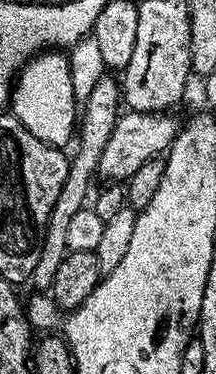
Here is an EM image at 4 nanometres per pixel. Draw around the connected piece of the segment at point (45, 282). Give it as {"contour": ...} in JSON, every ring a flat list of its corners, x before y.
{"contour":[[103,76,100,80,96,80,96,88,92,88,91,95,88,96,88,100,84,103,84,107,80,112,80,123,76,132,76,143,78,142,78,147,75,148,74,154,72,150,72,157,70,158,70,167,68,168,68,176,64,179,64,188,60,188,60,196,56,196,56,204,52,204,52,212,48,216,48,224,46,225,46,231,44,232,44,240,42,241,42,251,40,252,40,260,36,260,36,268,34,269,32,275,32,283,34,282,35,291,46,292,53,287,54,281,56,280,56,268,60,268,60,260,64,260,64,256,68,253,66,245,68,244,68,224,72,224,72,216,76,216,76,212,80,212,87,205,88,199,91,197,92,189,90,190,90,185,93,184,94,178,98,174,98,165,100,164,100,156,104,153,104,147,108,144,108,140,112,136,112,128,116,128,116,120,120,113,120,103,122,102,122,88,119,79,114,76]]}

